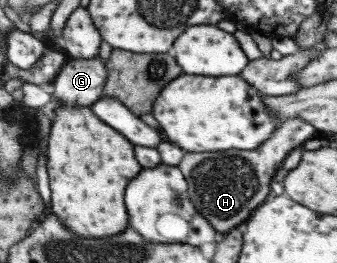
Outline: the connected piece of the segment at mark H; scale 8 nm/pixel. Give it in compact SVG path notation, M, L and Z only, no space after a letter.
M287 118L270 133L270 136L259 144L258 148L248 151L226 150L226 152L208 152L208 154L184 154L180 160L178 168L186 180L188 196L196 208L196 212L214 228L219 234L223 234L235 227L241 227L248 219L248 216L256 210L257 206L264 201L264 198L270 196L268 184L273 180L277 172L276 168L283 164L282 160L292 148L301 148L306 140L316 137L318 132L313 126L306 124L301 118Z

